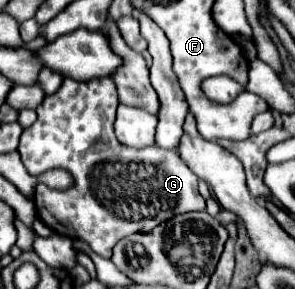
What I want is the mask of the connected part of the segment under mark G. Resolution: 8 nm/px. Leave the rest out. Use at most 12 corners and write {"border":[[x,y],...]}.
{"border":[[111,77],[37,107],[19,153],[37,217],[105,259],[205,209],[175,151],[123,147]]}

